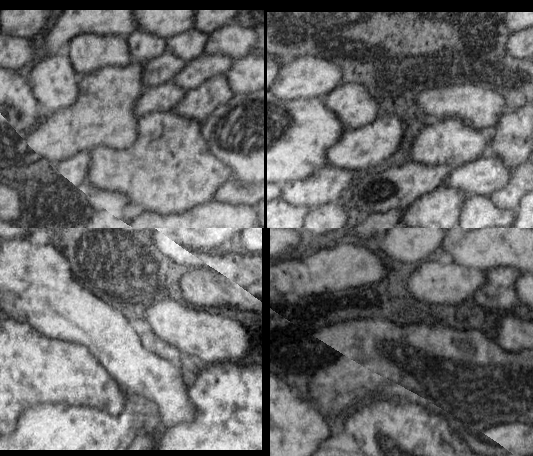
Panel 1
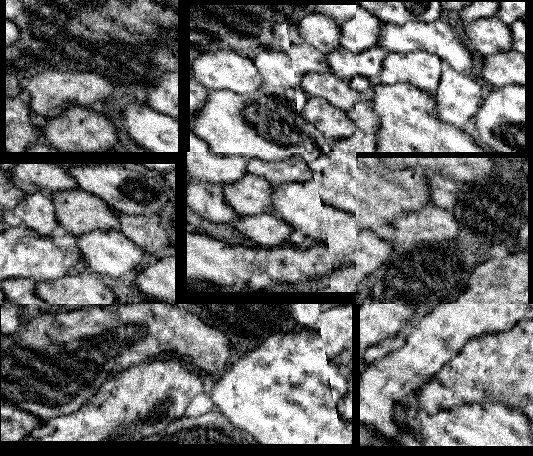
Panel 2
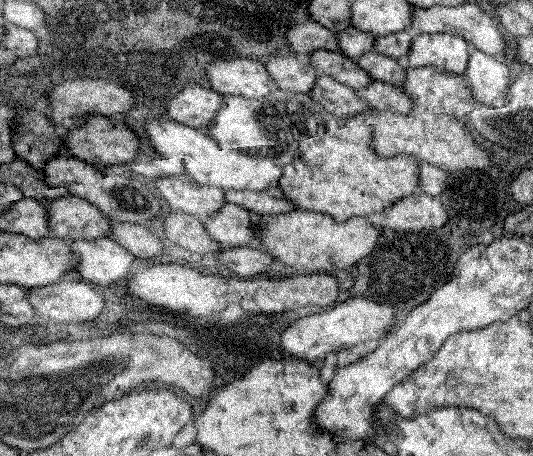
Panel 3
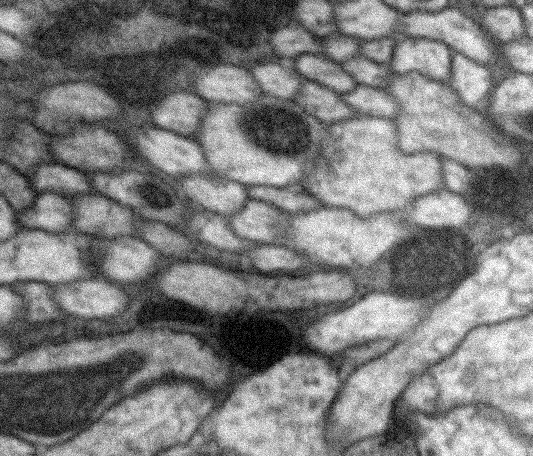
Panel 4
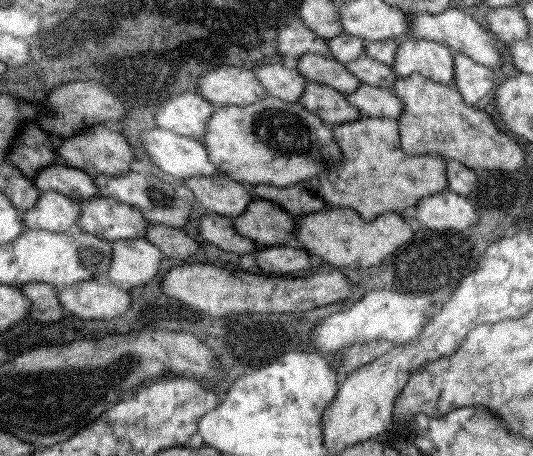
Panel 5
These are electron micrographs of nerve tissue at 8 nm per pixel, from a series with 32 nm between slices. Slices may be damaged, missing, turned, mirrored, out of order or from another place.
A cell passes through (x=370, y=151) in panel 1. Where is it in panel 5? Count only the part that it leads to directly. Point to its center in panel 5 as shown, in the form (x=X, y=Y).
(x=183, y=157)

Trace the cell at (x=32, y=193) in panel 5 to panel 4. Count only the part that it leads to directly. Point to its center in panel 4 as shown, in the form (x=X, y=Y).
(x=16, y=188)

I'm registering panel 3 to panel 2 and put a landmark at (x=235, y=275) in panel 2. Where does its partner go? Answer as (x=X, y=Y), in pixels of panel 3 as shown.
(x=209, y=304)

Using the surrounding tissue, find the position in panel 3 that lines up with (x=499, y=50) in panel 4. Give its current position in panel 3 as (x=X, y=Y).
(x=518, y=46)

